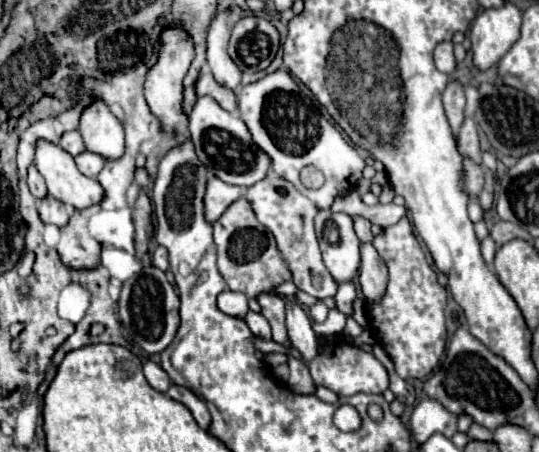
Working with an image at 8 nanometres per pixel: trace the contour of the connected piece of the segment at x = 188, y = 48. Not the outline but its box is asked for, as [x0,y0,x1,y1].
[146,26,194,132]

